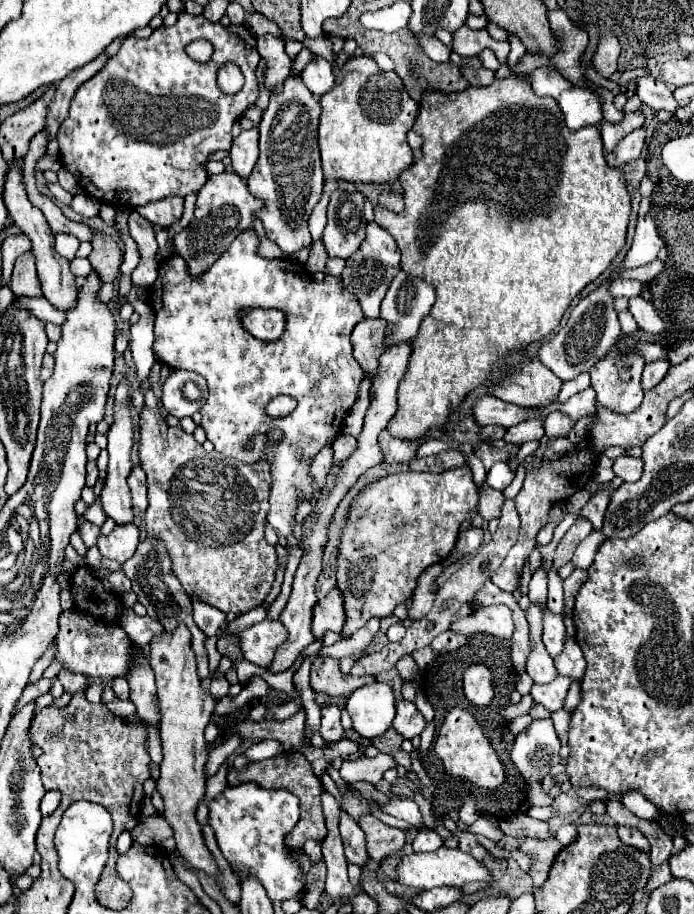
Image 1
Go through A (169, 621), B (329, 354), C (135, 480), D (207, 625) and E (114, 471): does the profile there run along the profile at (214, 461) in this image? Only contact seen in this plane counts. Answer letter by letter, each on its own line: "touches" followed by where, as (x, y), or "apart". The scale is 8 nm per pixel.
A: touches (171, 563)
B: touches (254, 463)
C: touches (146, 486)
D: touches (209, 603)
E: touches (136, 431)

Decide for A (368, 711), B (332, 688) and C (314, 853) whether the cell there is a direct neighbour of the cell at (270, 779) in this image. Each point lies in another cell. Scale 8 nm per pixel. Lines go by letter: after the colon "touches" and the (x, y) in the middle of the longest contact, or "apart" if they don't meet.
A: apart
B: apart
C: touches (309, 839)

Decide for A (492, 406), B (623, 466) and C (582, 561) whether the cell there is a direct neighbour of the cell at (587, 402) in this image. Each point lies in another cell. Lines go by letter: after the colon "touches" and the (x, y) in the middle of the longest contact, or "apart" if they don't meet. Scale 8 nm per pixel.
A: touches (539, 412)
B: apart
C: apart

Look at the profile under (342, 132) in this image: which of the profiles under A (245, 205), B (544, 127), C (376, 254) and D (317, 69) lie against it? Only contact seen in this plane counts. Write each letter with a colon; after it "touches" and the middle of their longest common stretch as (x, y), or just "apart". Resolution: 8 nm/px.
A: apart
B: touches (416, 115)
C: apart
D: touches (330, 88)

